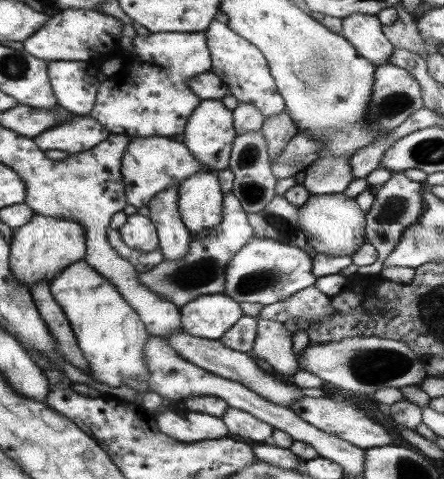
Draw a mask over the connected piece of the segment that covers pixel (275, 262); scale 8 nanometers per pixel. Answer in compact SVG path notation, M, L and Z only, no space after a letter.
M253 237L236 253L226 267L225 295L238 303L272 305L316 284L312 274L313 256L302 248L278 240Z

